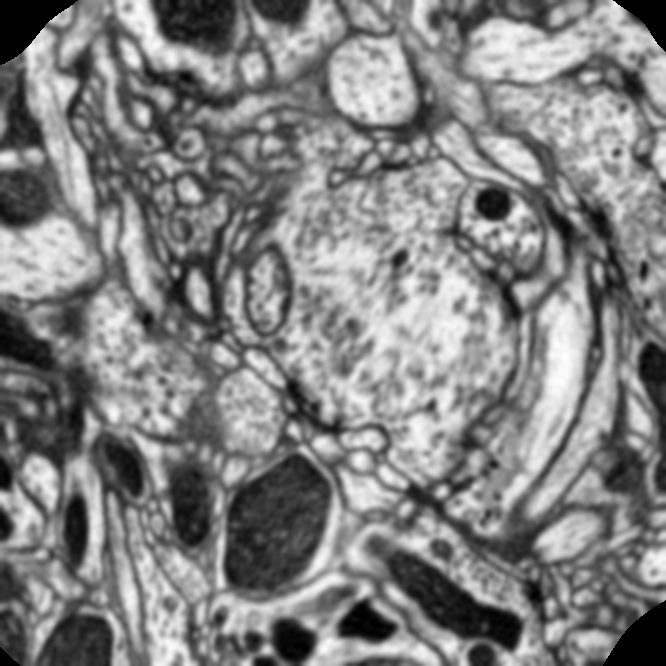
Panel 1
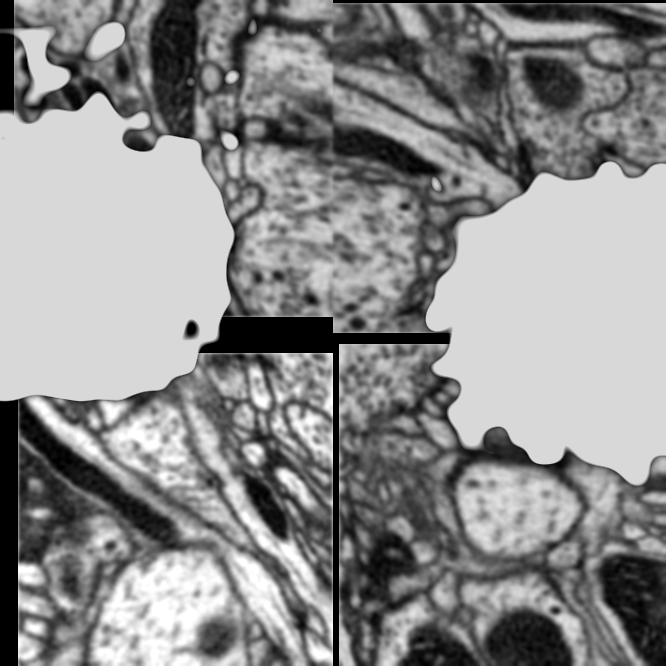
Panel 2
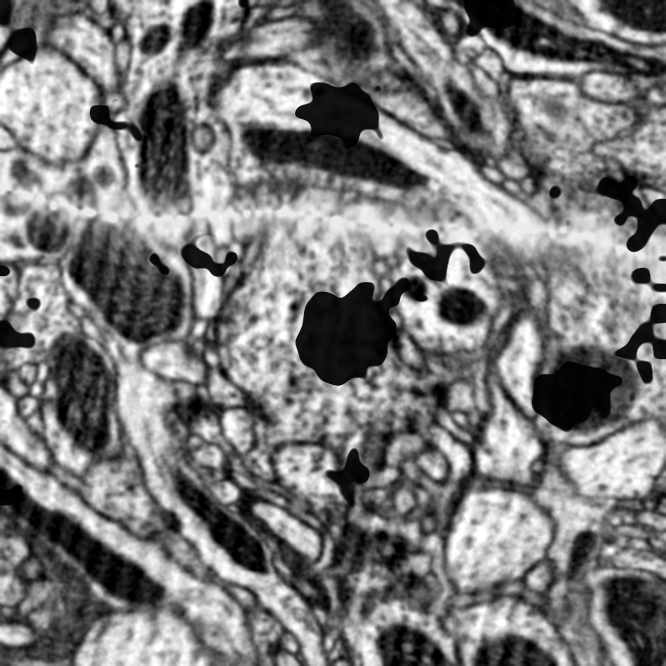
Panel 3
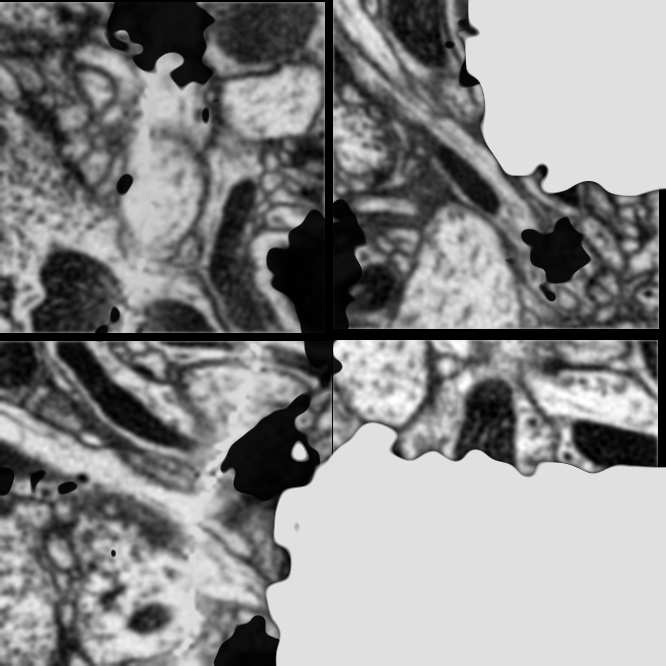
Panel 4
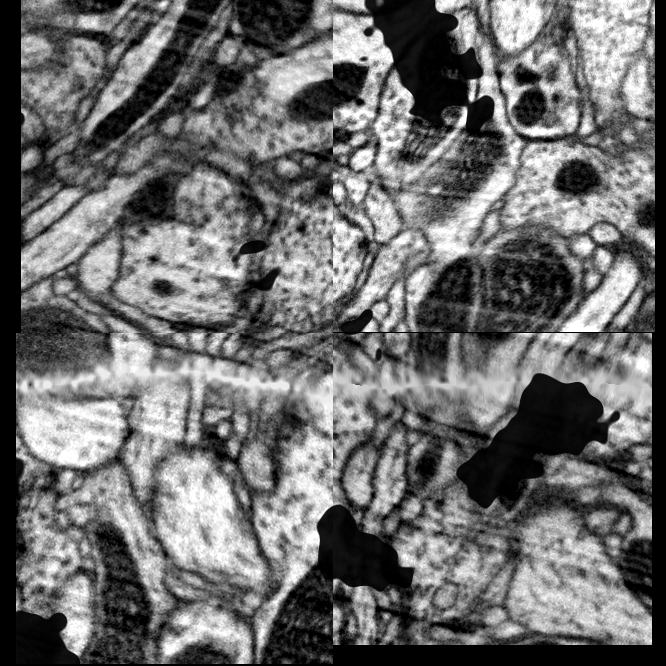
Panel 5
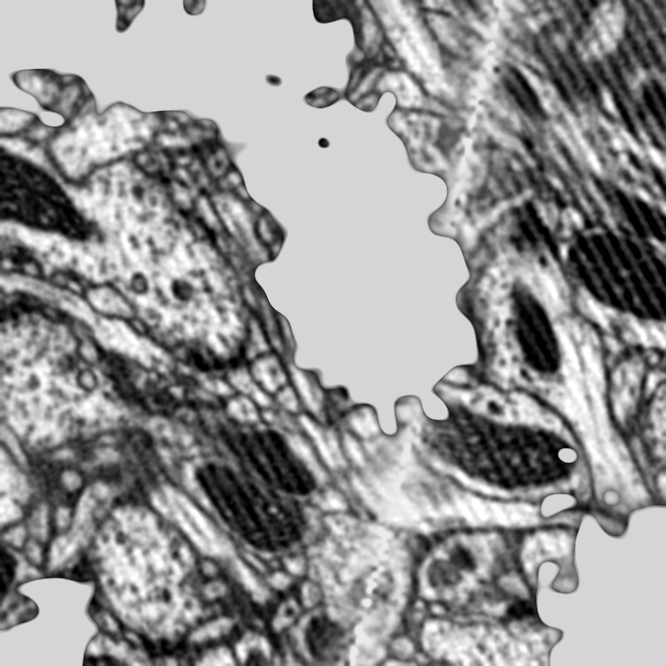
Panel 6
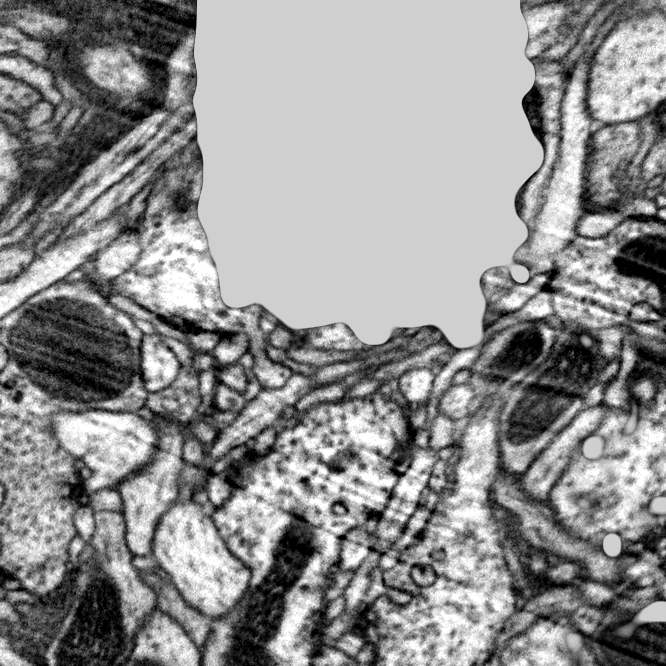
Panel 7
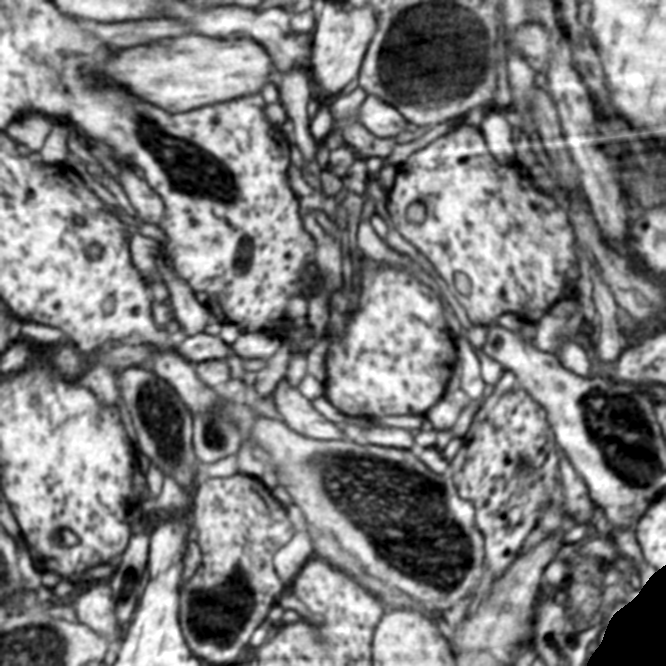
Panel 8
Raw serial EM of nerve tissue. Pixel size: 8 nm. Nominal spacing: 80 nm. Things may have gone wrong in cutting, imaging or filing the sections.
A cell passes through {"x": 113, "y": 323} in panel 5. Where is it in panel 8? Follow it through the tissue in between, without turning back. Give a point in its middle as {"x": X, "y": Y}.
{"x": 381, "y": 121}

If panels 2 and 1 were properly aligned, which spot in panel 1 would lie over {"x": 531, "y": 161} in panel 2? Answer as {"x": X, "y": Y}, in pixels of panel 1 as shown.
{"x": 619, "y": 258}

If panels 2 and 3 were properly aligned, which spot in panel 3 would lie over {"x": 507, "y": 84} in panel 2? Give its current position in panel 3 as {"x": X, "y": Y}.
{"x": 510, "y": 109}

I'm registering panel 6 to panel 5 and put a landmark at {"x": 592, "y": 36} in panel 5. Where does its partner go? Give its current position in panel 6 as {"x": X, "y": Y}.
{"x": 510, "y": 648}

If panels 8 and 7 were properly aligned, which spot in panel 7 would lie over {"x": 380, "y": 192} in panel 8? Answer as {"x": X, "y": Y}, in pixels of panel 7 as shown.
{"x": 233, "y": 340}

